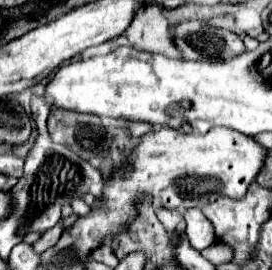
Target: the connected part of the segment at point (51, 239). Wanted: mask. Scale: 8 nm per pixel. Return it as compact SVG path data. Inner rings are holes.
M57 223L57 225L55 225L55 227L51 227L49 231L45 231L45 233L43 233L43 237L41 237L41 239L35 243L37 253L43 253L45 249L53 247L53 245L59 241L61 233L63 233L63 225L61 225L61 223Z

